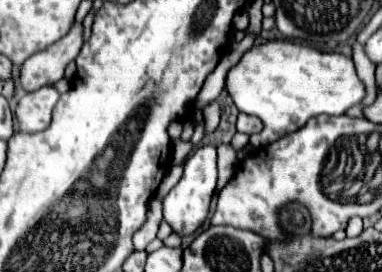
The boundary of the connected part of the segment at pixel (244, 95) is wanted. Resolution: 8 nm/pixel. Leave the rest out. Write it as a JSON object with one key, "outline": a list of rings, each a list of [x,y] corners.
{"outline":[[[272,40],[250,48],[228,72],[226,90],[240,112],[252,114],[264,124],[262,132],[250,136],[254,148],[300,130],[314,116],[342,116],[348,108],[366,98],[366,86],[358,78],[352,58],[334,52],[318,52],[288,40]]]}

